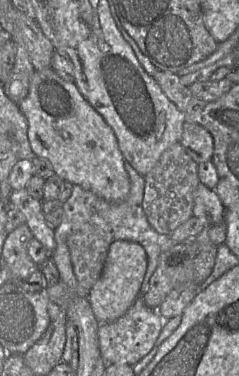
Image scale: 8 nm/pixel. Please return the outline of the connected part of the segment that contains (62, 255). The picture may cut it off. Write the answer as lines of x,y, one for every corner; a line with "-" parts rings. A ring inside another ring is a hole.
126,160
124,161
124,168
130,179
130,191
125,200
121,202
109,202
91,191
82,188
80,185
73,185
71,196
63,204
64,213
62,221
54,229
56,247
52,252
52,258
58,268
61,281
76,293
80,293
80,287
73,271
67,238
71,233
79,230
84,224
95,224
99,227
103,231
103,238
110,244
117,240
128,240
143,246
147,254
147,270
138,297
148,291
150,278
158,265
159,256
164,249
164,238
167,236
161,236
149,224
143,210
144,176
139,174

